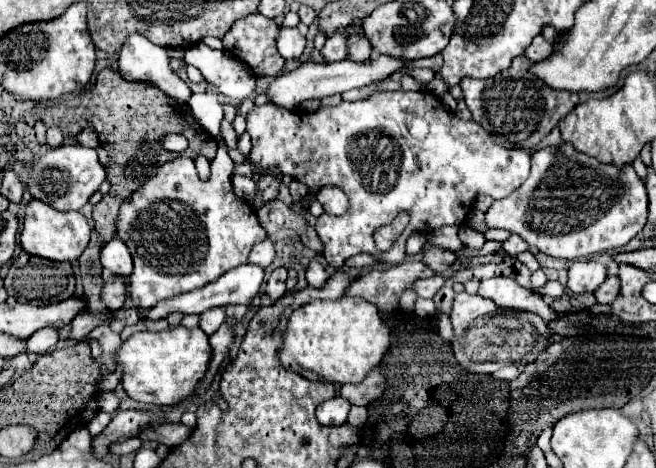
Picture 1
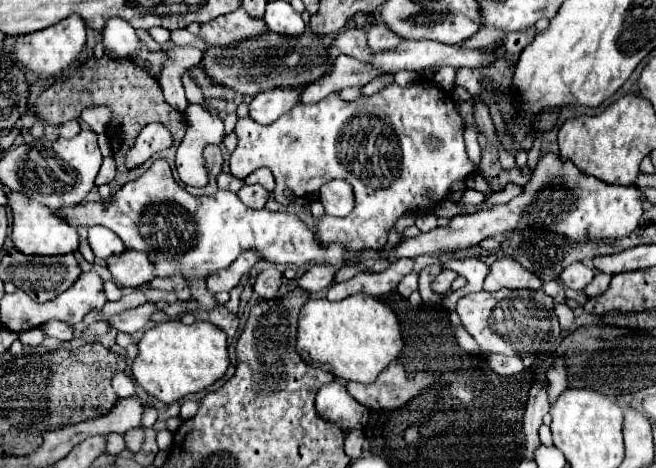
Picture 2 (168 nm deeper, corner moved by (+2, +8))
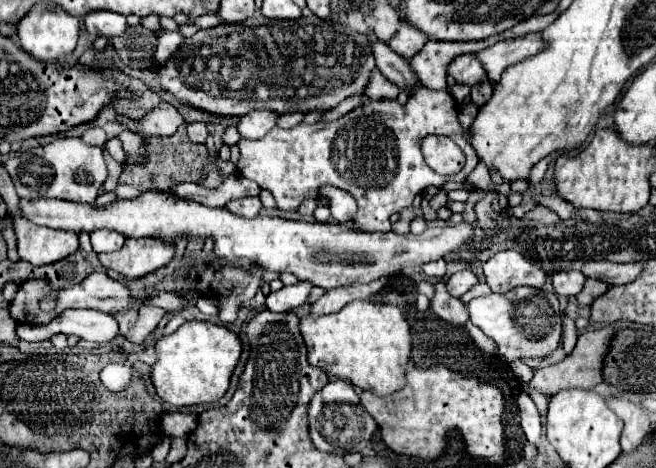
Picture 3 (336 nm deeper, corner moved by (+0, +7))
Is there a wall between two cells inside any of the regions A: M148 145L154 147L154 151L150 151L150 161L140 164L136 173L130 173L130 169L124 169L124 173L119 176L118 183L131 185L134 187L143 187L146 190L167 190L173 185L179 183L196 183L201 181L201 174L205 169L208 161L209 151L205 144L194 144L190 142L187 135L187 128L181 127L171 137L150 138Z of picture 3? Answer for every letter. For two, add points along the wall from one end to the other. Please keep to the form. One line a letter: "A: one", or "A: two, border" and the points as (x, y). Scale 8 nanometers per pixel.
A: one

